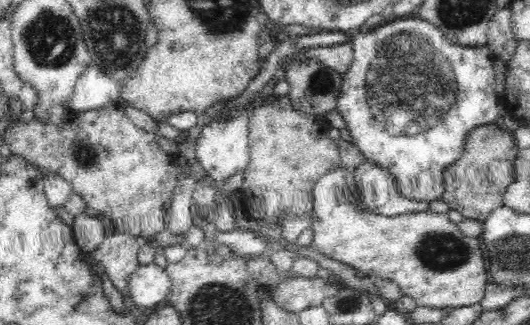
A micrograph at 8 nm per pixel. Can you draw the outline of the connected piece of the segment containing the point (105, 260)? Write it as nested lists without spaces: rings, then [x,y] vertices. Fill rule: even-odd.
[[[112,232],[89,256],[105,270],[114,288],[126,293],[130,275],[141,265],[138,250],[147,244],[144,237]]]

